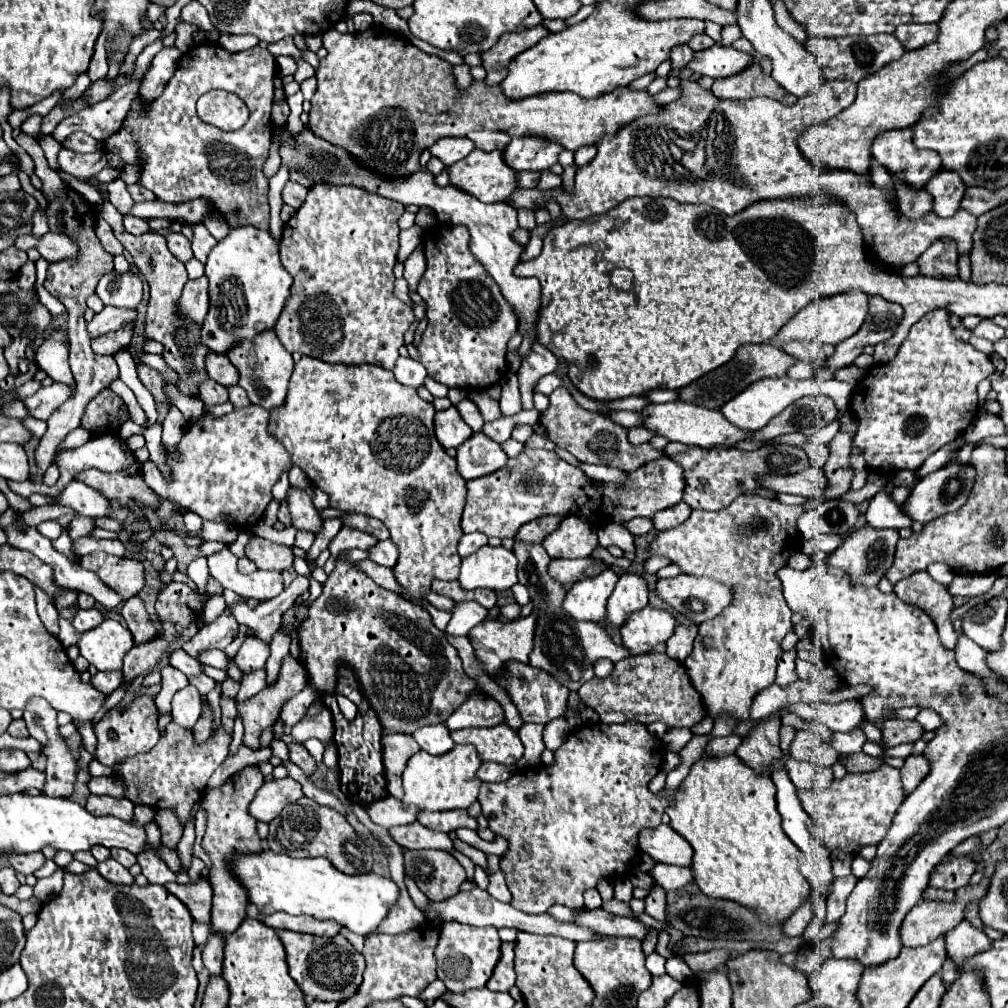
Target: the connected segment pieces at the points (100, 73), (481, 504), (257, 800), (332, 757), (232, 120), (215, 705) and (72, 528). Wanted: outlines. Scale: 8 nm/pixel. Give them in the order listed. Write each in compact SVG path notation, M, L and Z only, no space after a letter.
M104 30L100 32L98 40L96 40L96 46L94 46L94 54L92 54L92 60L90 60L90 66L88 66L88 76L94 80L98 78L104 78L108 74L108 60L106 60L106 34Z
M526 448L518 458L510 458L504 470L470 480L466 486L468 498L462 514L462 530L482 532L496 538L514 538L520 526L546 514L578 514L584 520L592 520L594 526L602 526L606 522L620 524L636 516L652 518L658 510L682 502L686 480L684 468L678 462L658 458L628 474L628 482L624 486L608 482L604 488L598 488L586 480L580 468L570 466L556 452Z
M290 776L264 782L250 804L250 814L260 822L272 822L286 804L292 804L302 796L302 784Z
M330 740L330 742L326 744L324 764L326 764L328 768L336 768L336 764L338 764L338 750L336 750L336 746L334 746L334 740Z
M210 90L198 100L198 118L226 132L238 130L248 120L248 106L232 92Z
M217 683L216 688L207 694L207 700L214 712L213 731L221 725L222 712L220 707L221 684Z
M76 516L76 518L70 522L70 526L68 526L68 534L70 534L72 540L78 540L78 538L90 534L92 528L94 528L94 524L92 524L90 518L86 518L86 516Z

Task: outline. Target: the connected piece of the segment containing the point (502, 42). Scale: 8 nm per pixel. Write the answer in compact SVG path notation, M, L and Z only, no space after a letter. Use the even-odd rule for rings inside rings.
M542 24L526 28L522 32L506 32L500 36L500 40L482 54L484 60L484 68L486 68L485 82L488 86L496 86L504 80L506 76L506 68L510 58L514 58L516 54L528 50L530 46L538 44L544 36L548 36L548 28L544 28Z

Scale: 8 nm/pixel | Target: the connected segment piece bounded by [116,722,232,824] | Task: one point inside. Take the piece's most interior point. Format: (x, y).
(173, 775)

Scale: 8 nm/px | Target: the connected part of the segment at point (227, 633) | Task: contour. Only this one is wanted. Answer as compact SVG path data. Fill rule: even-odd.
M224 610L222 616L218 616L214 622L206 624L190 642L186 642L182 648L192 656L198 658L204 650L210 648L218 648L218 650L226 650L226 646L236 638L239 630L237 622L232 622L232 618L228 618L228 610Z

